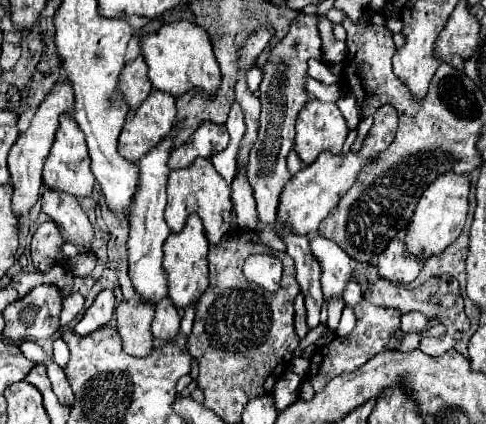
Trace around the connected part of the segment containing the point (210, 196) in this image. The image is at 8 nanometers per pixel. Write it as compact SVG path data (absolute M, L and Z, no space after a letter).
M197 159L193 165L185 169L177 169L169 173L167 183L167 207L165 207L165 221L171 233L179 233L189 215L199 215L209 239L209 245L217 245L231 229L231 199L229 199L229 185L225 179L215 171L209 159Z

